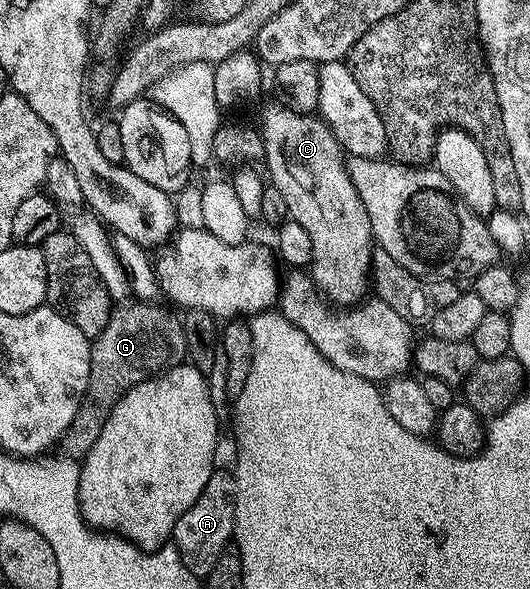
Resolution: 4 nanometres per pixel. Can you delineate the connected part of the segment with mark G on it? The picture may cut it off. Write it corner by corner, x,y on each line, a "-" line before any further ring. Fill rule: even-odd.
126,302
115,307
108,318
108,326
100,335
93,337
90,345
90,377
86,387
86,397
82,399
76,418
72,418
72,426
56,448
65,459
83,461
88,450
96,446
96,438
100,438
100,430
104,430
104,422
108,422
108,414
120,402
120,398
133,384
139,384
150,377
159,375
168,368
187,359
186,339
182,329
182,321
176,315
165,312
158,302

